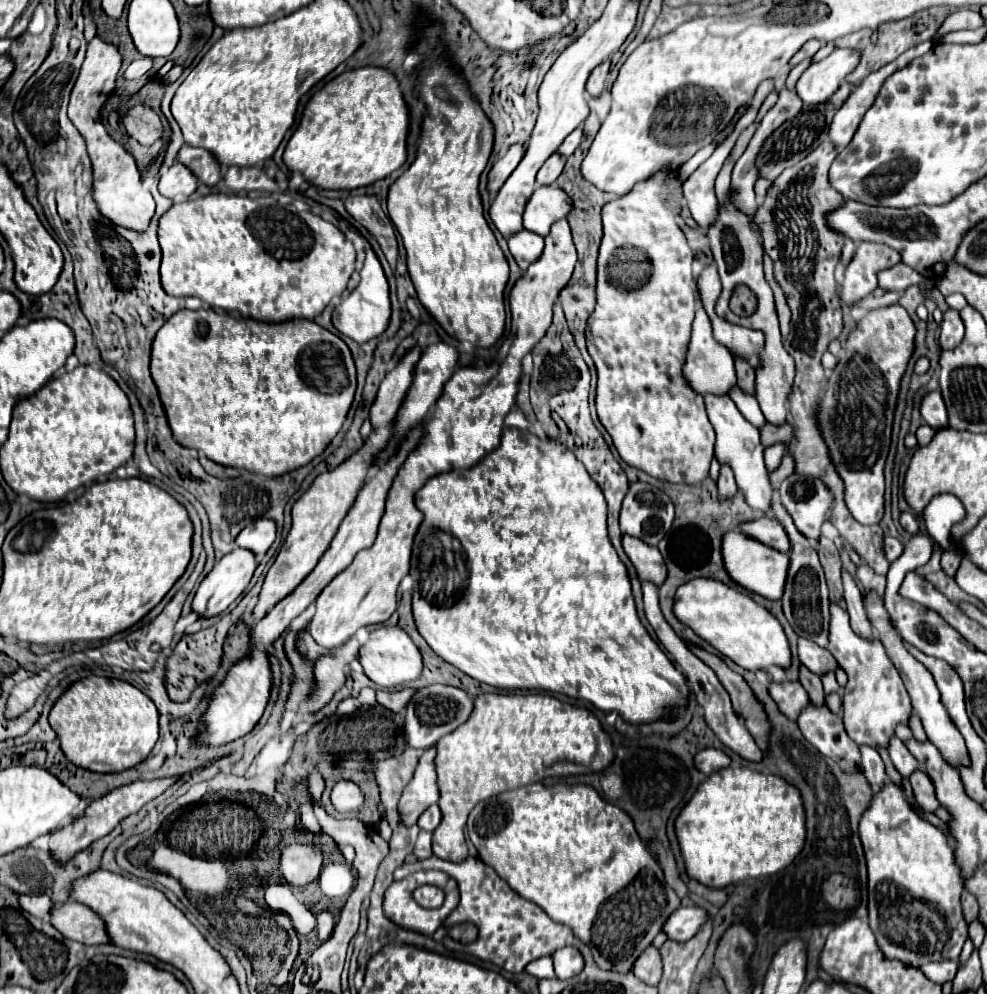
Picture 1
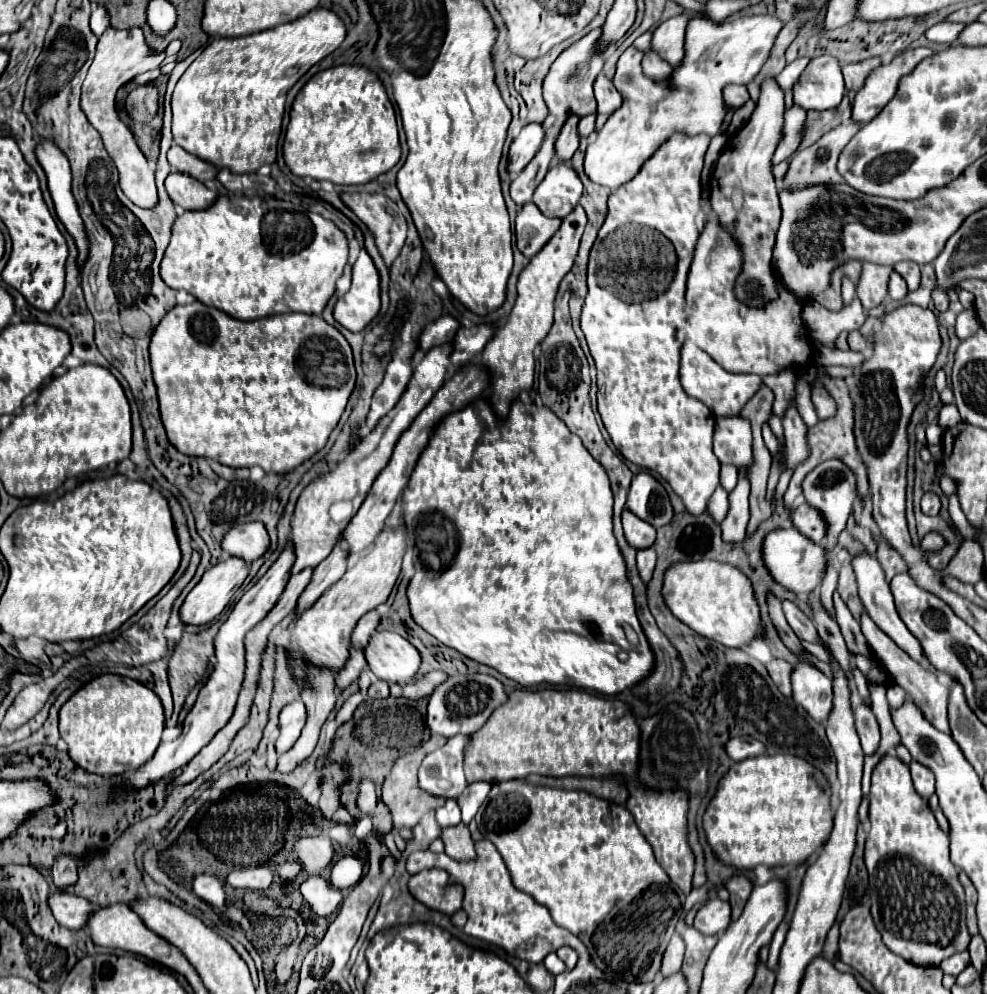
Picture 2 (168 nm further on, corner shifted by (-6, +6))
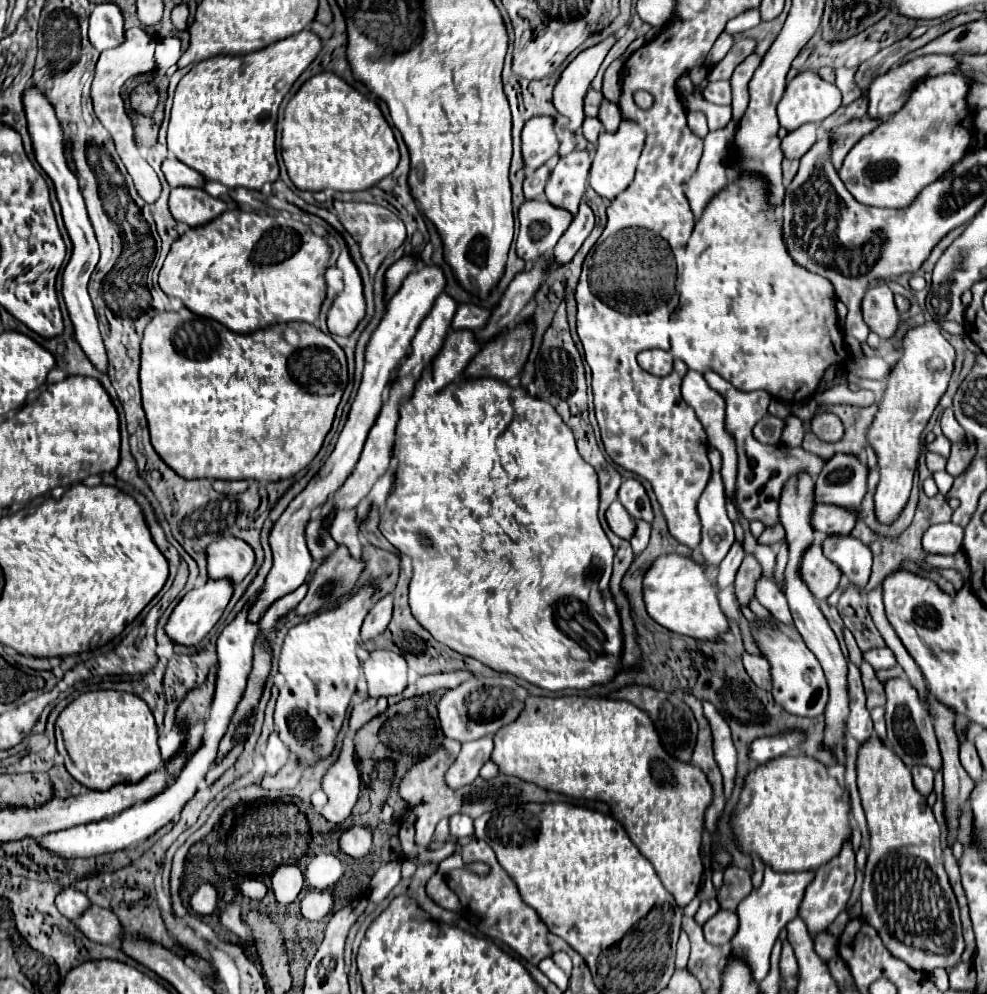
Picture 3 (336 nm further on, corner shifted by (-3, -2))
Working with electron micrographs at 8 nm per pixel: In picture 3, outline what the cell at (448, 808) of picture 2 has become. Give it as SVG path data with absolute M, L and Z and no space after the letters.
M453 814L449 818L449 832L451 832L451 838L471 836L473 834L473 820L463 814Z

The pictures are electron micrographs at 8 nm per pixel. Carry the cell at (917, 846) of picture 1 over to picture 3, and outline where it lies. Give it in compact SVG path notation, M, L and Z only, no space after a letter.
M871 738L867 740L867 744L861 744L859 748L857 786L859 786L863 810L867 816L867 826L871 832L865 882L861 892L863 920L877 930L885 948L899 960L905 960L907 966L921 972L931 972L935 968L947 970L955 966L961 960L961 954L965 948L965 942L961 936L959 906L949 886L947 872L943 868L939 824L935 822L935 816L925 796L919 796L919 792L915 792L909 768L879 738Z

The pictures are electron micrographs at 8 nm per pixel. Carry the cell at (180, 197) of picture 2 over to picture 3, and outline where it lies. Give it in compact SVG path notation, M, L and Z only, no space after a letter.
M179 186L169 194L169 210L177 222L185 222L189 226L201 226L217 218L227 210L225 202L209 196L201 188Z

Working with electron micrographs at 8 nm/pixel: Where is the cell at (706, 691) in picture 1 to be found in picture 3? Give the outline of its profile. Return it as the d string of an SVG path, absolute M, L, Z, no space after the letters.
M637 522L637 532L631 538L631 548L633 548L633 554L635 556L639 556L647 548L649 534L651 534L651 526L647 522Z

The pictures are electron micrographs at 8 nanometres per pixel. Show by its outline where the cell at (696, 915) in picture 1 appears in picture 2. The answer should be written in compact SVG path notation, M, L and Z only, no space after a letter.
M710 898L696 914L694 928L702 934L720 934L730 924L730 904L720 898Z

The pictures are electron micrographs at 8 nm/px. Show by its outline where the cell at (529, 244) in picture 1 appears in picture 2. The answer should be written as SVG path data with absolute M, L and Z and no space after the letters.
M526 202L516 216L516 246L526 256L532 258L542 250L542 246L556 234L560 228L560 218L542 216L534 202Z

